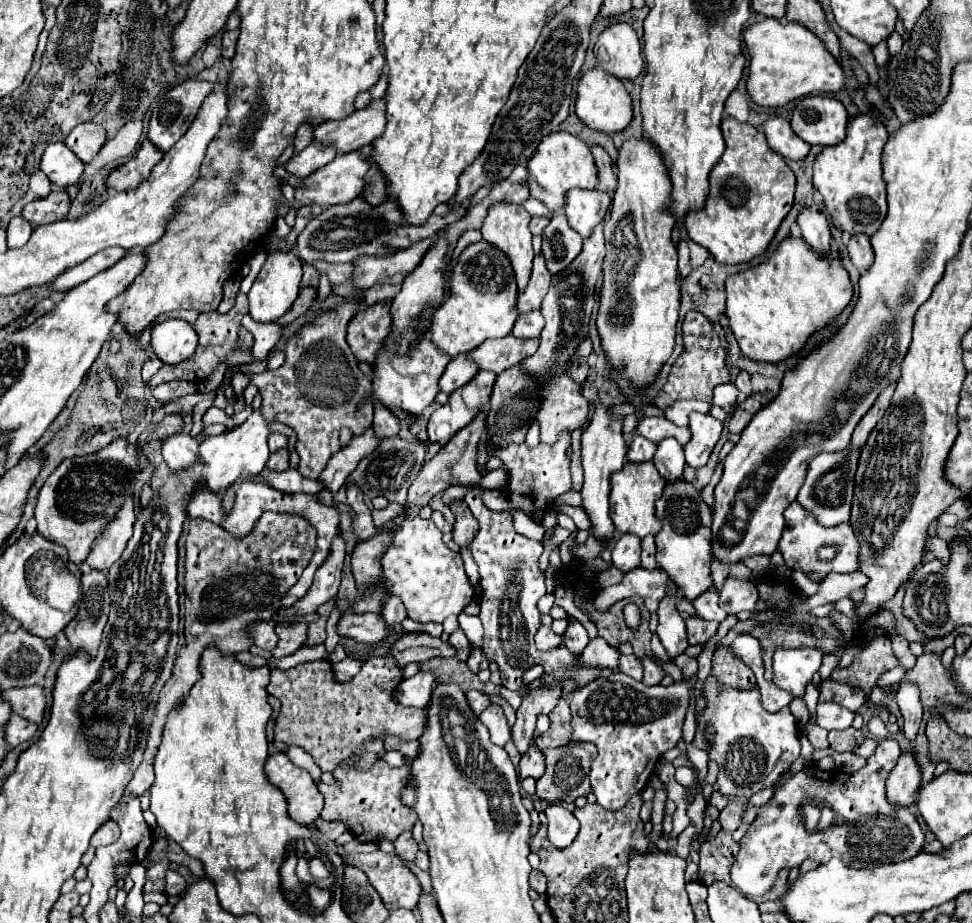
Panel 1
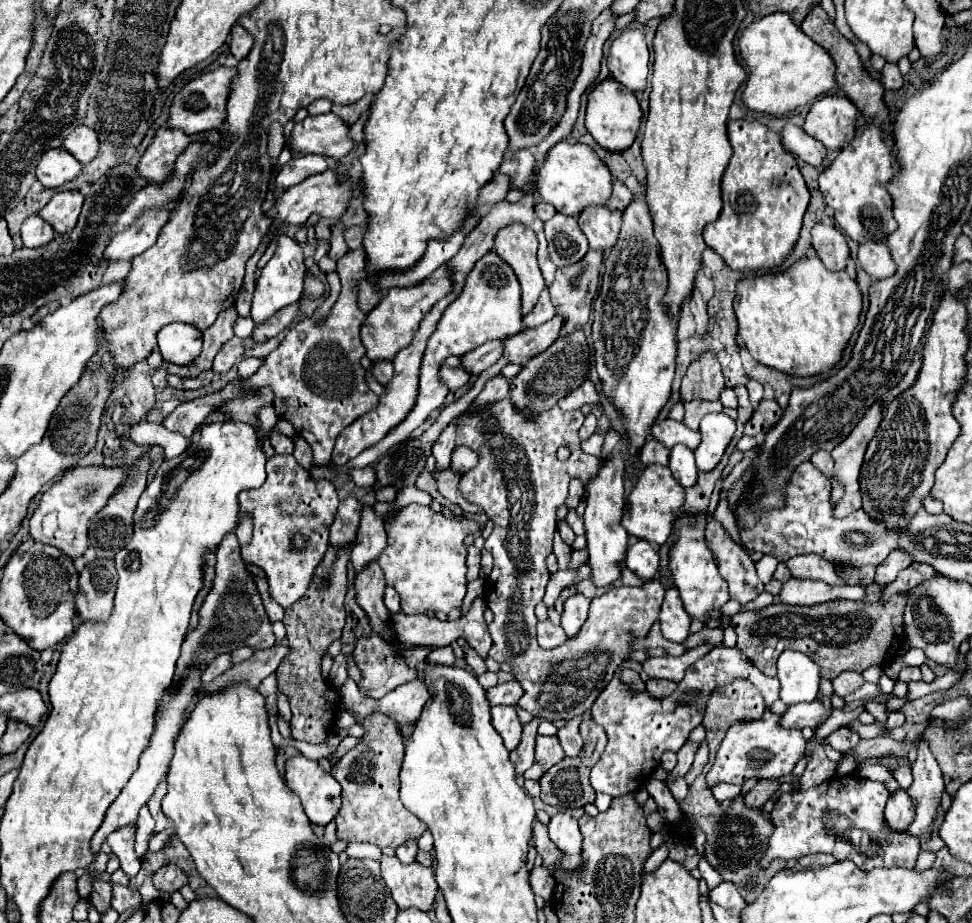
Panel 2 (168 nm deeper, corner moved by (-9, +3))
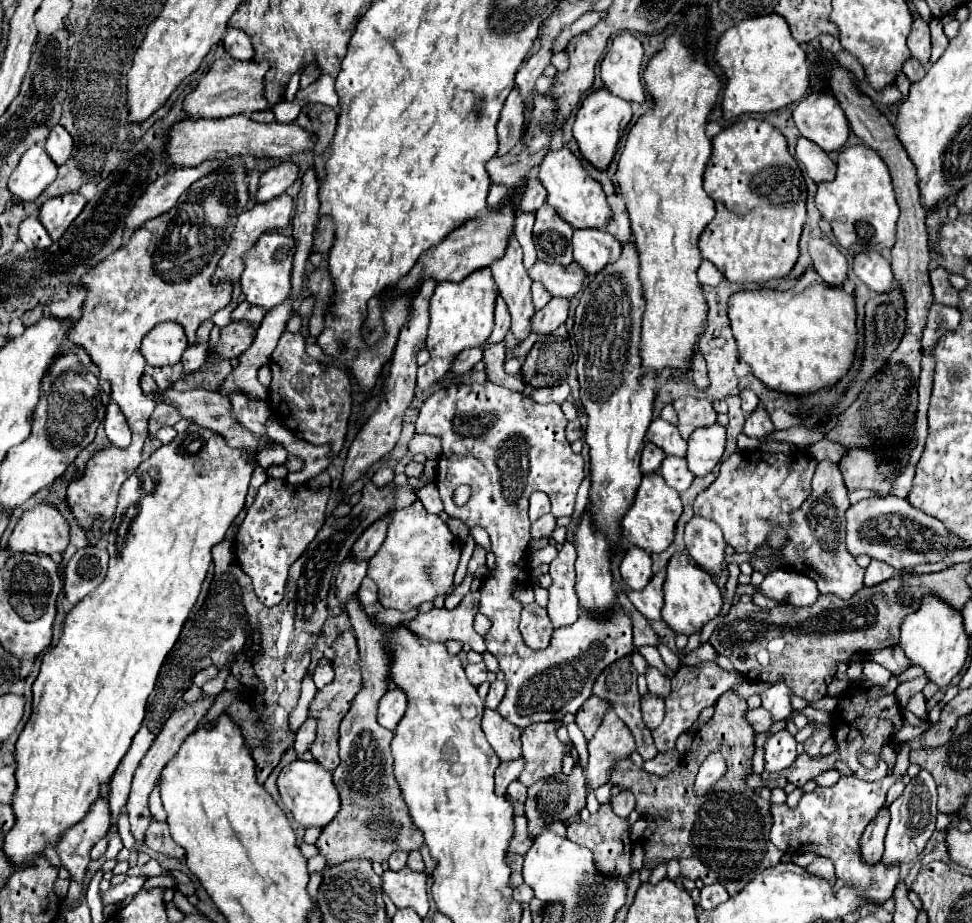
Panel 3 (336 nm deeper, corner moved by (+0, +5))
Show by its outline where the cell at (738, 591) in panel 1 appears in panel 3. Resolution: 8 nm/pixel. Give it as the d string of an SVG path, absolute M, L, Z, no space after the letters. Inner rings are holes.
M693 517L685 525L685 551L693 561L709 575L721 575L721 563L725 561L725 539L719 527L709 519Z

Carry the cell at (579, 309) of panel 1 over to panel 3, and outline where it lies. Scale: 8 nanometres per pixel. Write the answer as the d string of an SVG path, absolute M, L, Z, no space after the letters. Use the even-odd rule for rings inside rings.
M535 261L535 265L529 269L529 277L543 283L551 295L571 299L581 289L585 271L577 263L563 267L555 263L549 265L545 261Z

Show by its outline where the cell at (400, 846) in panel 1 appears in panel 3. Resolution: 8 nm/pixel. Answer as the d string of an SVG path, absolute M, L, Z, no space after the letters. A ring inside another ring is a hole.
M395 851L391 857L389 857L389 869L391 871L401 871L403 867L405 867L405 863L407 863L407 853L405 851Z

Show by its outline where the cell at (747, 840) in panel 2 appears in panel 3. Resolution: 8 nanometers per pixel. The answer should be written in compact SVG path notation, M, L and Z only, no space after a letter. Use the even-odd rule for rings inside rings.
M733 691L723 693L715 703L715 715L699 729L699 739L693 739L693 745L683 755L681 763L665 777L651 777L651 773L635 767L631 759L621 759L613 765L609 783L625 787L635 795L635 811L649 823L649 831L653 833L643 837L643 865L647 869L653 871L659 863L677 859L683 879L701 879L703 885L721 883L729 895L735 895L757 873L781 861L783 851L779 851L769 839L773 825L771 803L763 801L759 793L745 783L753 773L751 757L755 739L751 725L743 719L745 711L747 703L743 697ZM711 751L721 751L727 763L727 773L707 795L695 795L693 781L697 769Z

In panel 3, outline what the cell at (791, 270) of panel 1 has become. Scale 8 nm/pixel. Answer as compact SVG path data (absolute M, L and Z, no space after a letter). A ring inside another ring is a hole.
M813 239L809 255L823 279L815 271L807 271L789 291L739 291L729 303L741 359L765 387L797 397L833 387L849 371L857 349L855 301L837 289L847 279L845 255L825 239Z

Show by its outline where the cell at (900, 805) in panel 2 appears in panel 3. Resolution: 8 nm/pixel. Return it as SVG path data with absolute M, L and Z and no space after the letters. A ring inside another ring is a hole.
M881 809L879 815L867 825L859 841L861 857L867 865L875 865L883 857L883 839L887 833L887 819L889 819L889 809Z

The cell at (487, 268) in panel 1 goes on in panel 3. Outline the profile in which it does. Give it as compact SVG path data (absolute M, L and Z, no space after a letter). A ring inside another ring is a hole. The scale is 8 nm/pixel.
M479 269L471 277L465 277L461 283L441 283L431 297L431 323L427 335L427 351L431 359L427 365L419 367L417 385L419 389L429 389L437 383L449 369L453 359L469 347L481 347L493 331L493 311L495 311L495 283L491 279L491 269Z

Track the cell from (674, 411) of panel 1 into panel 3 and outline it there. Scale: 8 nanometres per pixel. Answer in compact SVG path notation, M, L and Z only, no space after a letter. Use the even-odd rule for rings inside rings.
M683 397L673 403L677 415L679 415L679 433L687 441L691 433L699 427L711 427L717 421L717 413L713 411L711 403L707 399L695 399L695 397Z

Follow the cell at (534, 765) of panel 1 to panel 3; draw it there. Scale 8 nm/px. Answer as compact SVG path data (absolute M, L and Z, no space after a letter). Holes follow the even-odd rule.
M557 721L531 723L531 727L523 729L521 741L525 767L519 775L519 781L525 787L561 773L561 759L571 753L571 743L563 743L557 737L557 729Z

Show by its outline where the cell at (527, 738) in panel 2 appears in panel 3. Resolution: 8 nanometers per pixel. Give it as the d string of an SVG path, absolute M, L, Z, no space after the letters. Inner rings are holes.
M517 759L515 763L501 763L495 771L495 793L505 795L507 785L515 781L521 771L523 771L523 759Z

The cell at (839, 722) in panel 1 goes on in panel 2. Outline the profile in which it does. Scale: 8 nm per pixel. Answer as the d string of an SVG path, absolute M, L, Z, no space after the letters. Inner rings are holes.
M810 701L810 703L796 703L790 705L788 711L782 715L782 725L784 727L812 727L816 729L820 721L826 721L830 713L826 713L826 707L822 701Z

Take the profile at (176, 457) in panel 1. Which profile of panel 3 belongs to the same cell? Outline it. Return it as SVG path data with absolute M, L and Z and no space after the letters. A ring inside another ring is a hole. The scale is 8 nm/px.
M111 399L107 405L107 417L105 417L105 433L109 441L117 447L127 447L131 443L131 431L127 431L127 421L123 419L123 413L119 411L119 405Z

